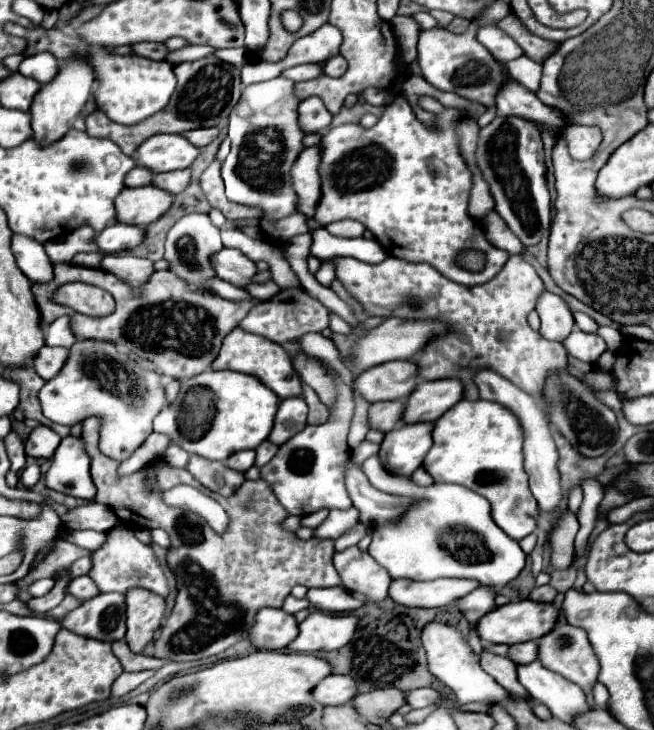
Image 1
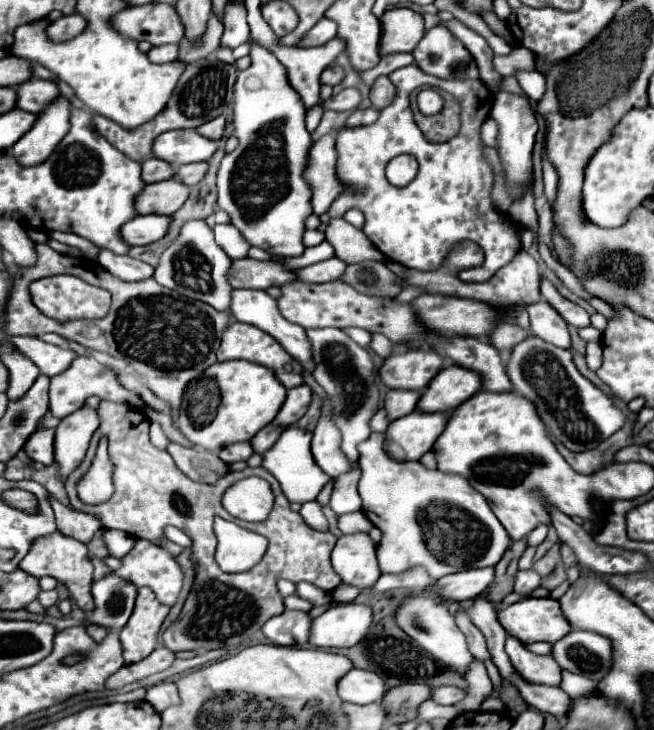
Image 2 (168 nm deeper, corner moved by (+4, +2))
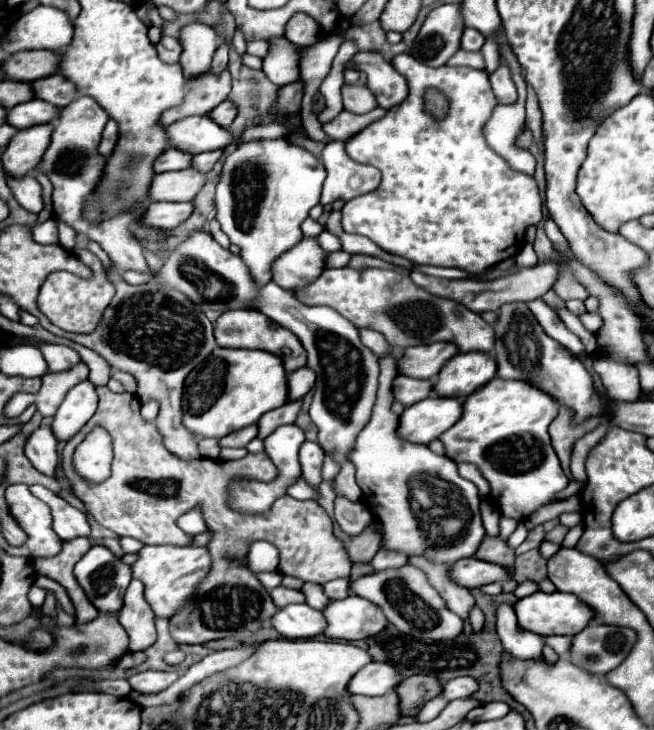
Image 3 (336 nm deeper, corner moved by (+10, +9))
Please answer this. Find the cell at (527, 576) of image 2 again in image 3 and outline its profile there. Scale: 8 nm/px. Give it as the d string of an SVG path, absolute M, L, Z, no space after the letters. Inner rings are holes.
M486 536L482 546L480 546L480 550L476 552L476 558L486 560L486 562L494 562L498 566L504 566L504 568L508 568L510 574L514 574L516 554L514 554L514 550L502 538Z

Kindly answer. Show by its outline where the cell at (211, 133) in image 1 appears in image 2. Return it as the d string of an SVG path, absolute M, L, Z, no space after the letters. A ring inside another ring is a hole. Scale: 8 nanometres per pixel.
M216 117L216 119L208 121L208 123L204 123L202 127L198 127L198 131L200 131L200 135L204 135L208 139L220 139L222 133L224 133L224 127L226 127L226 119Z

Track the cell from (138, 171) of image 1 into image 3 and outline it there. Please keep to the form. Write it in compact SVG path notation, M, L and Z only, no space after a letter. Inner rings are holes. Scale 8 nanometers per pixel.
M168 148L166 152L162 152L162 156L158 156L158 160L154 162L154 170L156 172L168 172L168 170L184 170L190 166L192 154L186 154L182 150L176 148Z

